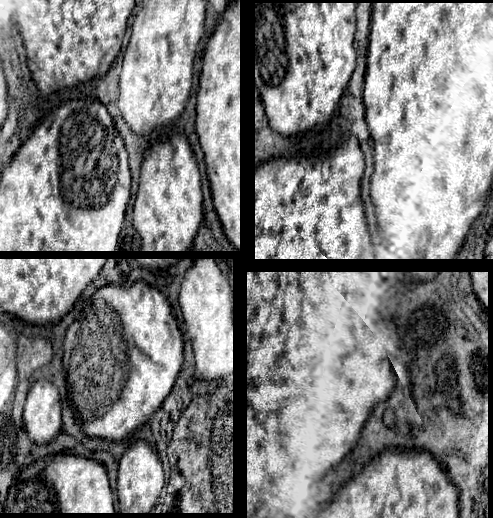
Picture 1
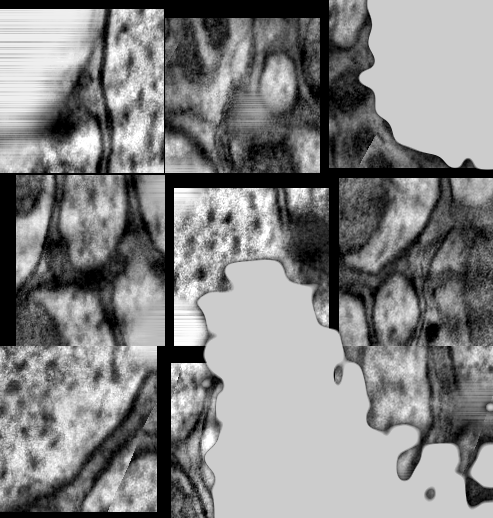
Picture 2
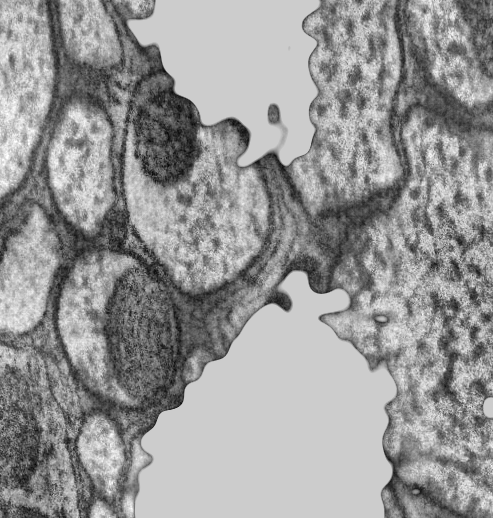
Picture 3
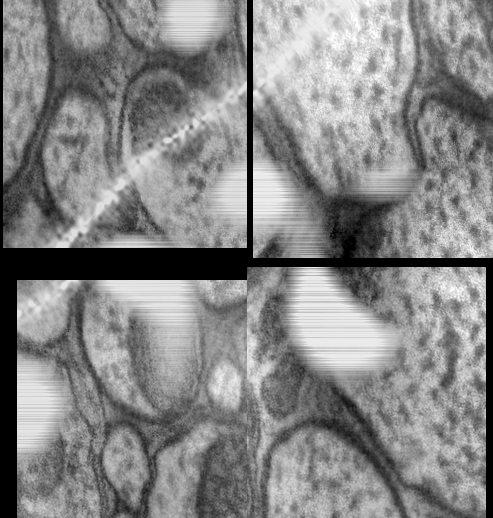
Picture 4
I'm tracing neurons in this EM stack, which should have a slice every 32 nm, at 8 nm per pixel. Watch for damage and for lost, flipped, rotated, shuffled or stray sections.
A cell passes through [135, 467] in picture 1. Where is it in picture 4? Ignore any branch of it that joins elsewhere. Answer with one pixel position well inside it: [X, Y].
[125, 464]

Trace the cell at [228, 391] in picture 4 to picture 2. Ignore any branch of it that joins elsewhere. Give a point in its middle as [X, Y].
[278, 84]

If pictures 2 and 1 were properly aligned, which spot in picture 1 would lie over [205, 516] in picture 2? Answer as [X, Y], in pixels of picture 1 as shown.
[124, 148]

